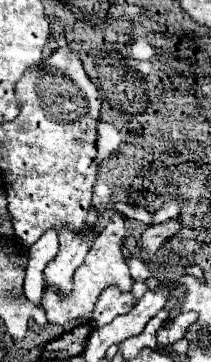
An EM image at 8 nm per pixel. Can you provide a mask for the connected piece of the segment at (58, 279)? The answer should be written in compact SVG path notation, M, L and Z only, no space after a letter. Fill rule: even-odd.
M88 226L88 232L72 232L70 228L60 230L60 250L54 260L48 262L44 270L44 280L48 284L60 286L62 292L68 292L72 286L72 272L84 262L88 248L92 248L96 238L94 226Z

